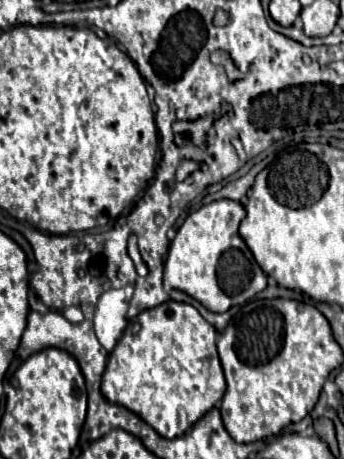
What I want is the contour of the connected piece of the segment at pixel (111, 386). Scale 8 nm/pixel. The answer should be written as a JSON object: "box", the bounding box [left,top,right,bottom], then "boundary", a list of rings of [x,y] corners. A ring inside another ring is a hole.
{"box":[101,301,225,439],"boundary":[[[167,301],[147,309],[129,321],[111,351],[101,393],[109,403],[137,413],[161,437],[175,439],[213,409],[225,393],[225,377],[215,343],[217,331],[191,305]]]}

